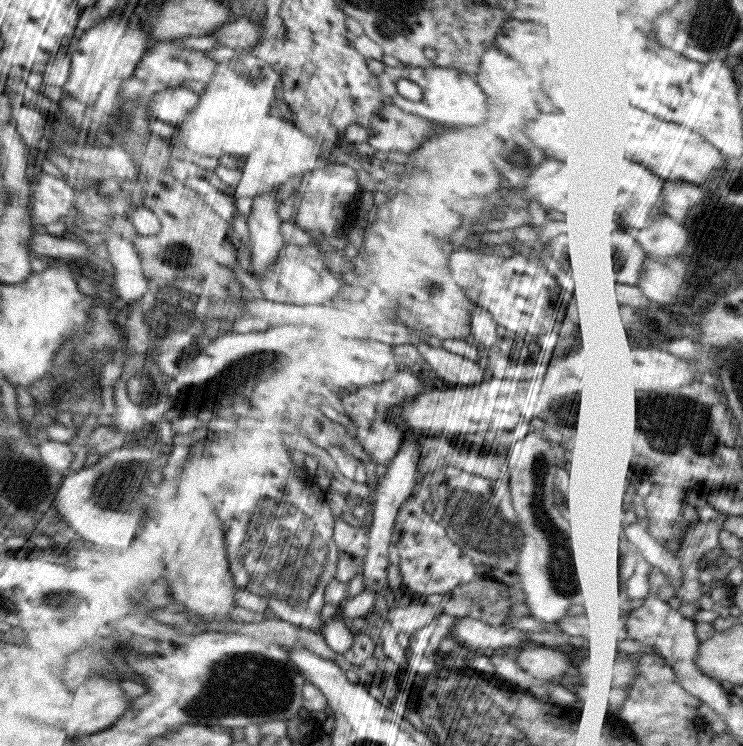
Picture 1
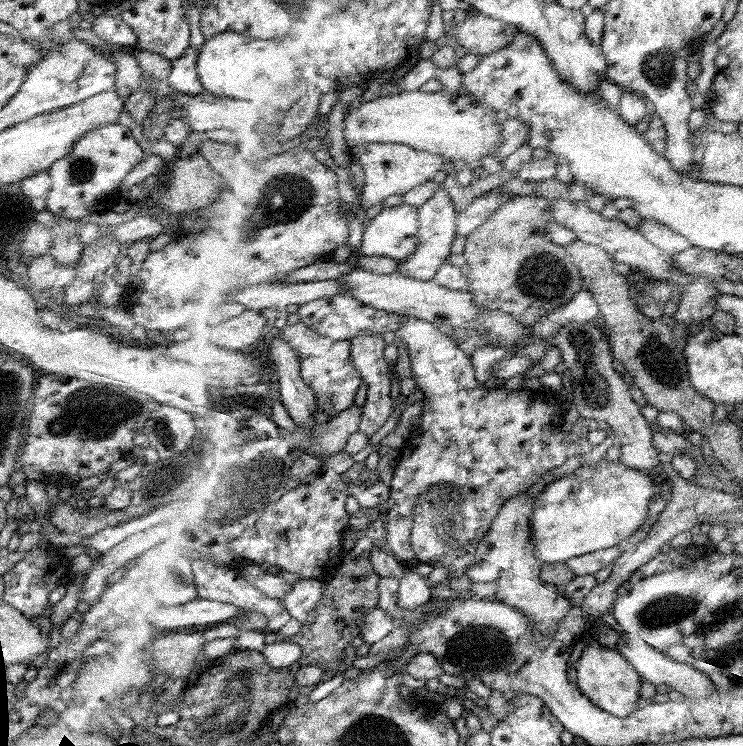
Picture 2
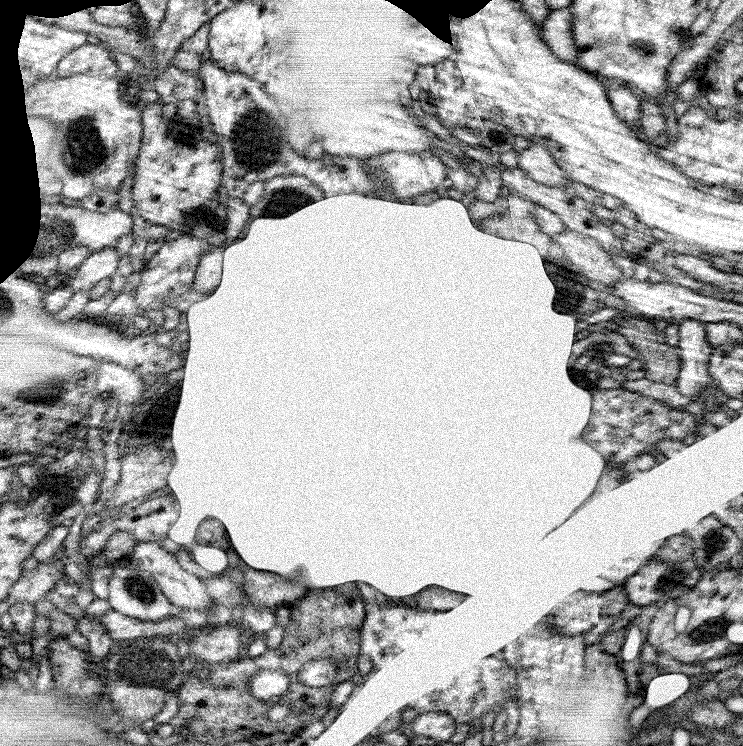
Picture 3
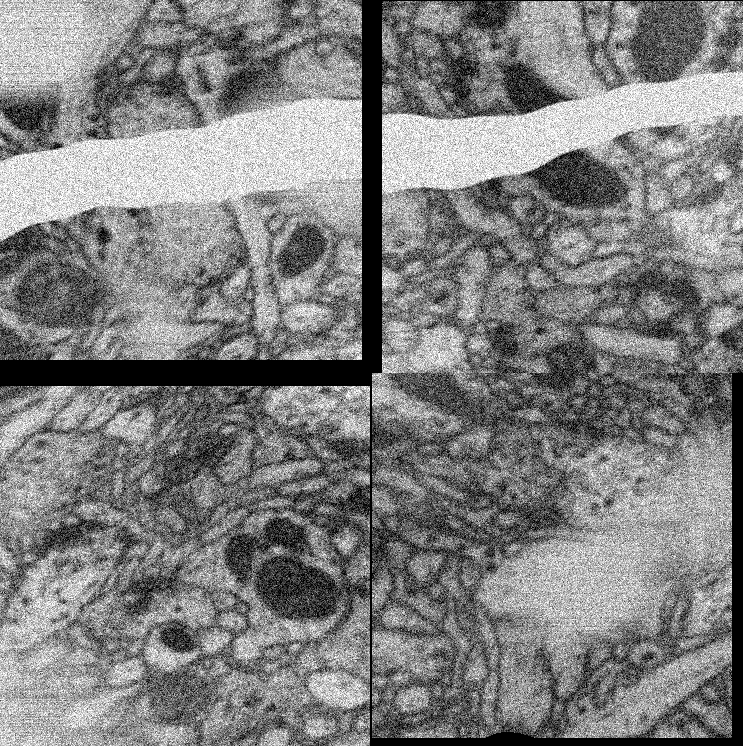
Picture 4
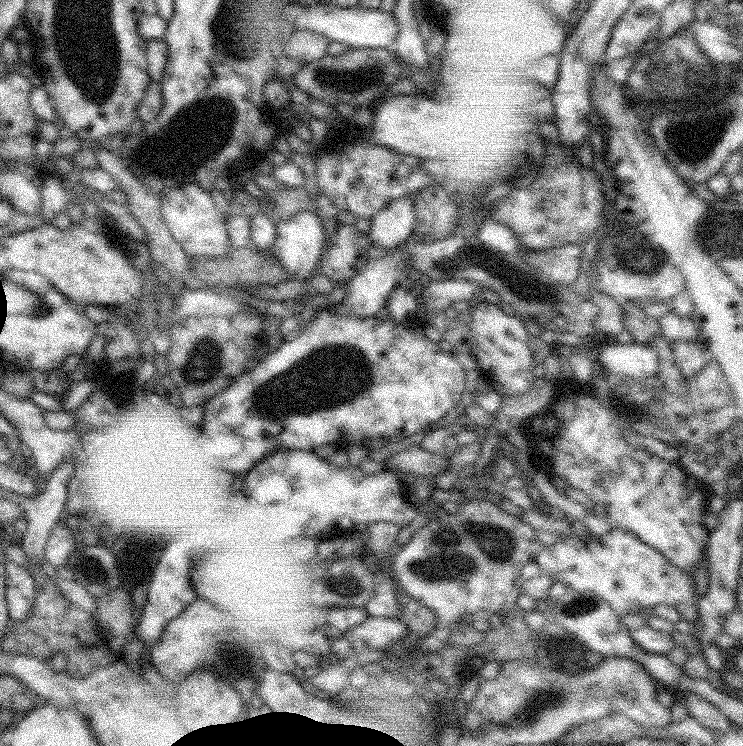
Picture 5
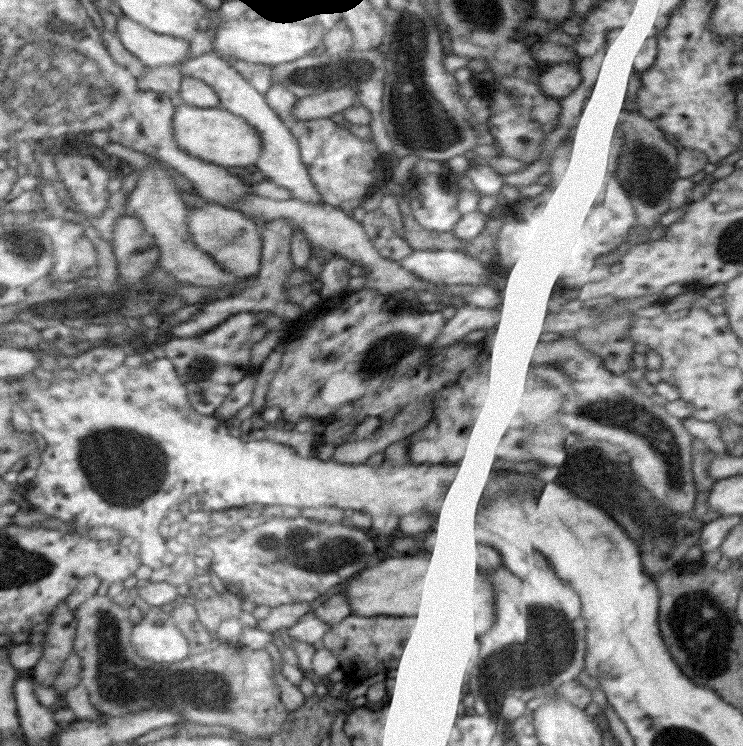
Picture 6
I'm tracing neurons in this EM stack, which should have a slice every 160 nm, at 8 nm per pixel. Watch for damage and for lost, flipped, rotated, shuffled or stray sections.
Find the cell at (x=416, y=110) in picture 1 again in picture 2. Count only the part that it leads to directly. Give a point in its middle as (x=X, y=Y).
(x=232, y=66)

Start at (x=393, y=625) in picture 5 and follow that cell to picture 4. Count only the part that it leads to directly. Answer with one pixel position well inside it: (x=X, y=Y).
(x=406, y=659)

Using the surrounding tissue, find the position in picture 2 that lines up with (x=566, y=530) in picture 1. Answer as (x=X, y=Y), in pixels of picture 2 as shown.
(x=155, y=522)

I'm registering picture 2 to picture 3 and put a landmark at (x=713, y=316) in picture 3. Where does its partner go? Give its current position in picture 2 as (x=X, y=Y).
(x=706, y=311)

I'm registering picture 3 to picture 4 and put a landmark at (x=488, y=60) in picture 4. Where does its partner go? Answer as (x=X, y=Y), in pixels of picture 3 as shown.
(x=445, y=78)

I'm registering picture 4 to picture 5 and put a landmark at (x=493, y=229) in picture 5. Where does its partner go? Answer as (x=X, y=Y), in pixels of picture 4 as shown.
(x=244, y=261)

